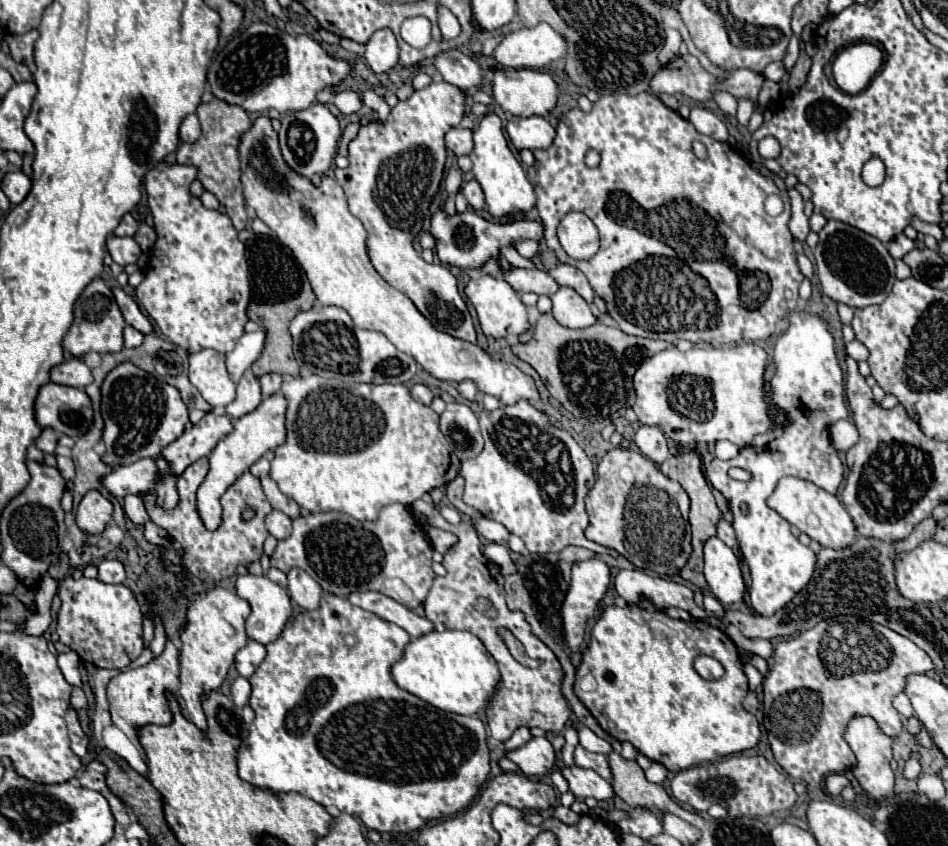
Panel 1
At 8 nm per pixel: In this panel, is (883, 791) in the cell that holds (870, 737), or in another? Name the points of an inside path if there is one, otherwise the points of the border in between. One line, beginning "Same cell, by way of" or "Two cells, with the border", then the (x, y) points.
Same cell, by way of (871, 765)

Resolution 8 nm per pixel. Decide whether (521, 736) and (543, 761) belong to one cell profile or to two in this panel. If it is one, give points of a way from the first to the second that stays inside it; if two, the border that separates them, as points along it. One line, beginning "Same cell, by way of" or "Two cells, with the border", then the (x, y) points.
Two cells, with the border (506, 753), (512, 750), (517, 750), (522, 746), (525, 746), (533, 737)

